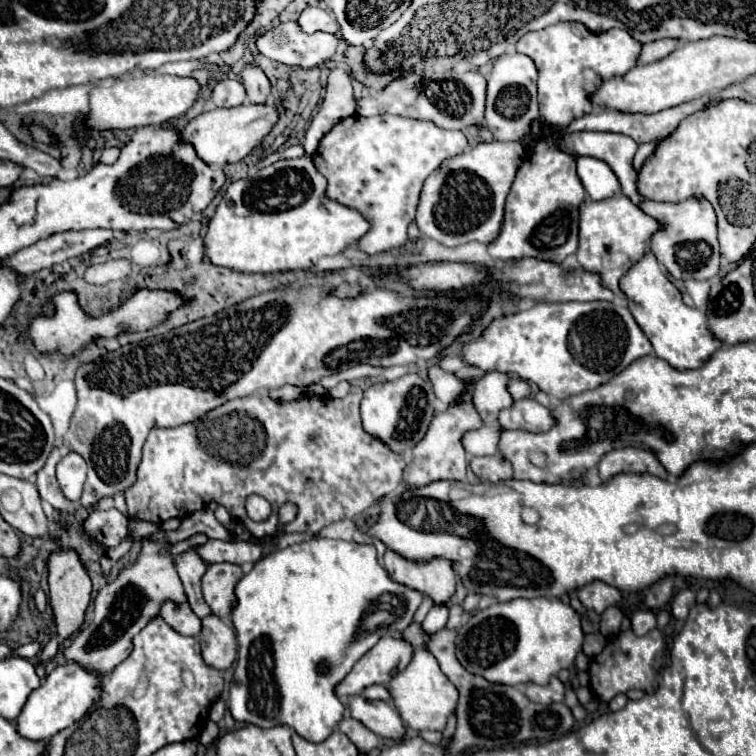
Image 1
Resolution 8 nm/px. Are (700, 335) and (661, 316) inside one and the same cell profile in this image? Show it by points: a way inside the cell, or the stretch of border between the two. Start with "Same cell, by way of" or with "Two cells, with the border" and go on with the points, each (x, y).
Same cell, by way of (676, 329)

